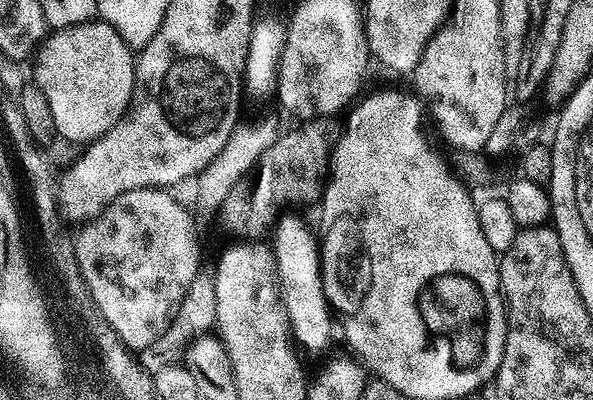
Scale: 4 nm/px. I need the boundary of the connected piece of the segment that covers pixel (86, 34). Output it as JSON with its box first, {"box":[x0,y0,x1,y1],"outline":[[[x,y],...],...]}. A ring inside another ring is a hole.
{"box":[32,20,135,144],"outline":[[[101,20],[55,29],[39,45],[32,78],[47,97],[61,141],[89,144],[123,121],[134,97],[135,61],[131,47]]]}

